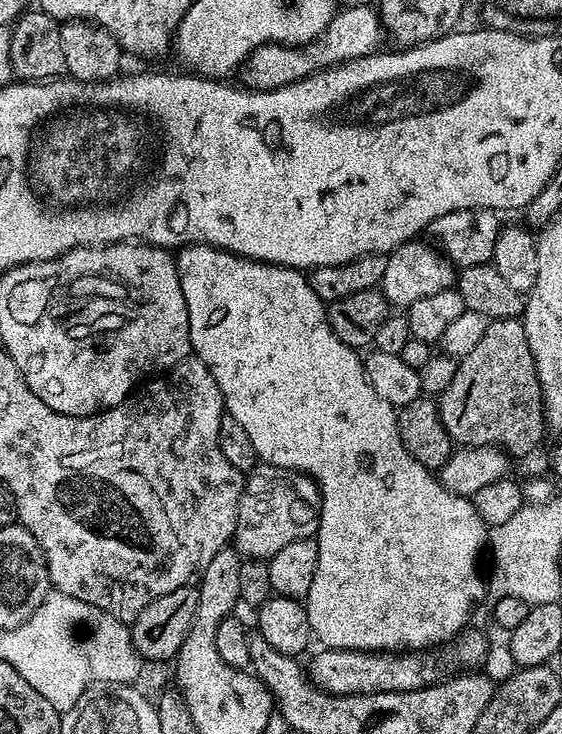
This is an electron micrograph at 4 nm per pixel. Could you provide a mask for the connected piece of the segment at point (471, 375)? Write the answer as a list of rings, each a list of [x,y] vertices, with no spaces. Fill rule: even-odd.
[[[519,319],[493,320],[482,334],[478,346],[470,350],[458,361],[454,378],[446,390],[439,393],[438,407],[440,421],[448,431],[453,445],[473,448],[474,446],[494,446],[503,448],[509,457],[524,456],[532,452],[544,440],[544,399],[534,358],[530,354],[530,342],[526,342],[526,330]]]

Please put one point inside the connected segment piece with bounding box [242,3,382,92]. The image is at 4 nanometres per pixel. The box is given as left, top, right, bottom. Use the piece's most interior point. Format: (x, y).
(353, 32)

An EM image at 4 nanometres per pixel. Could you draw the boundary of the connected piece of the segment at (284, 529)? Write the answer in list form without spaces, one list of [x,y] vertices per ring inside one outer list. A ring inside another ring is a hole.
[[[257,463],[247,473],[244,493],[238,502],[234,547],[241,557],[249,560],[271,560],[282,546],[295,540],[315,537],[320,525],[320,490],[315,480],[303,472]]]

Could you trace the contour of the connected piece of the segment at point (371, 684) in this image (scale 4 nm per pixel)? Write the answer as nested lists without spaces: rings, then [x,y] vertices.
[[[465,630],[447,645],[444,660],[439,660],[432,650],[404,650],[401,652],[359,652],[345,648],[324,648],[312,660],[312,665],[307,665],[306,671],[312,677],[313,684],[324,692],[335,696],[353,696],[354,694],[378,694],[379,692],[409,692],[419,688],[430,688],[441,679],[447,668],[452,670],[476,670],[480,663],[488,656],[488,640],[480,632]]]

